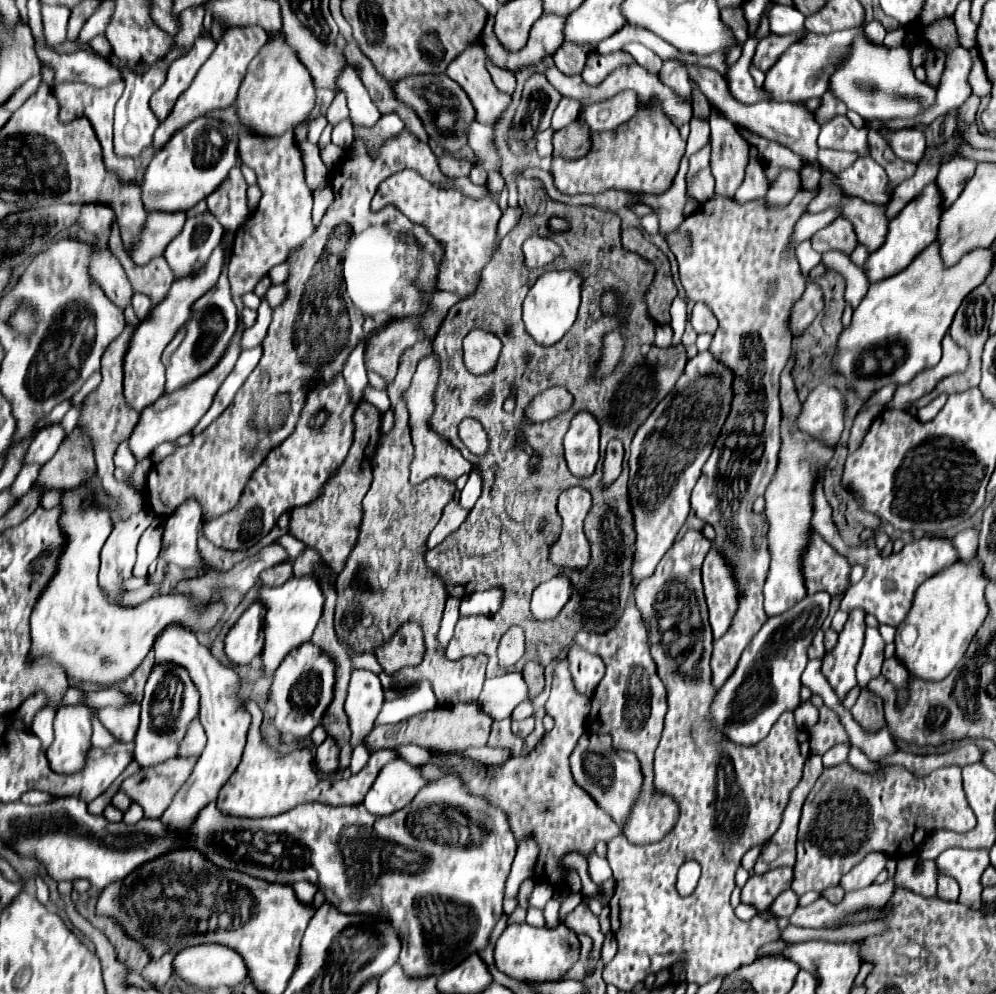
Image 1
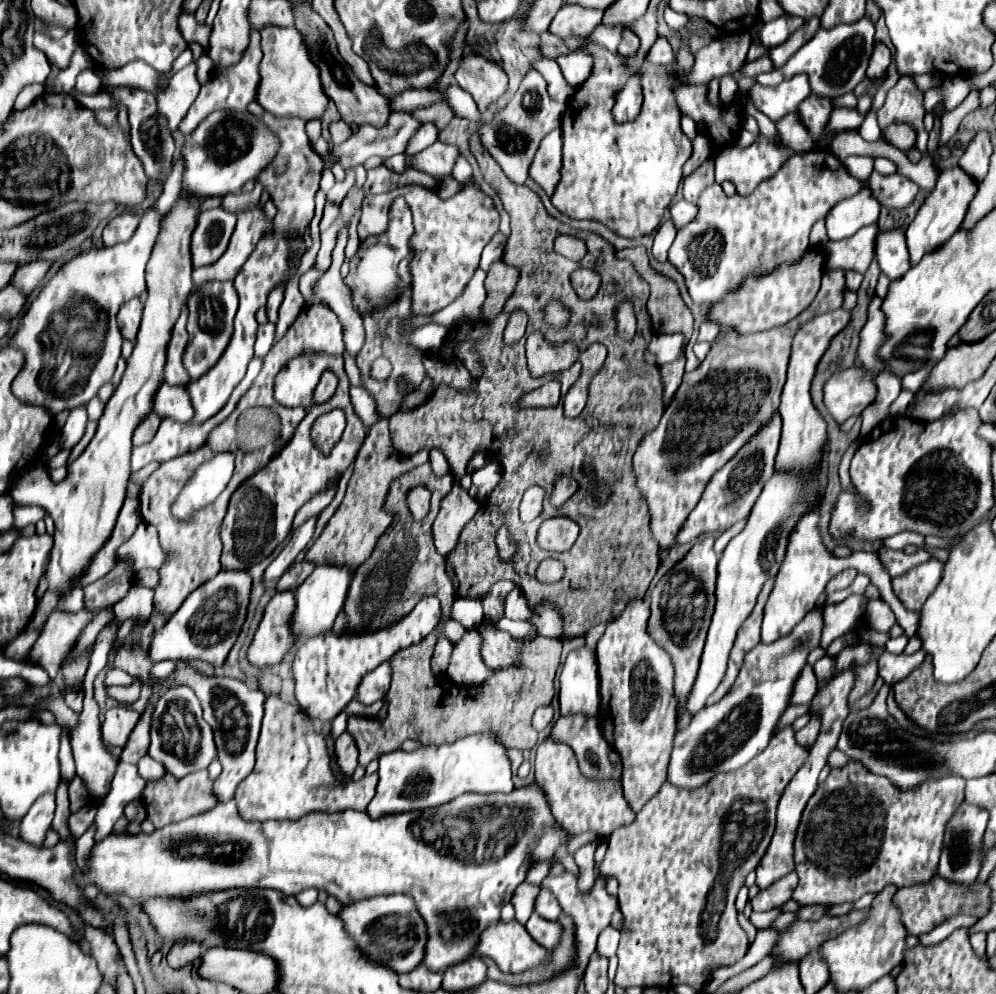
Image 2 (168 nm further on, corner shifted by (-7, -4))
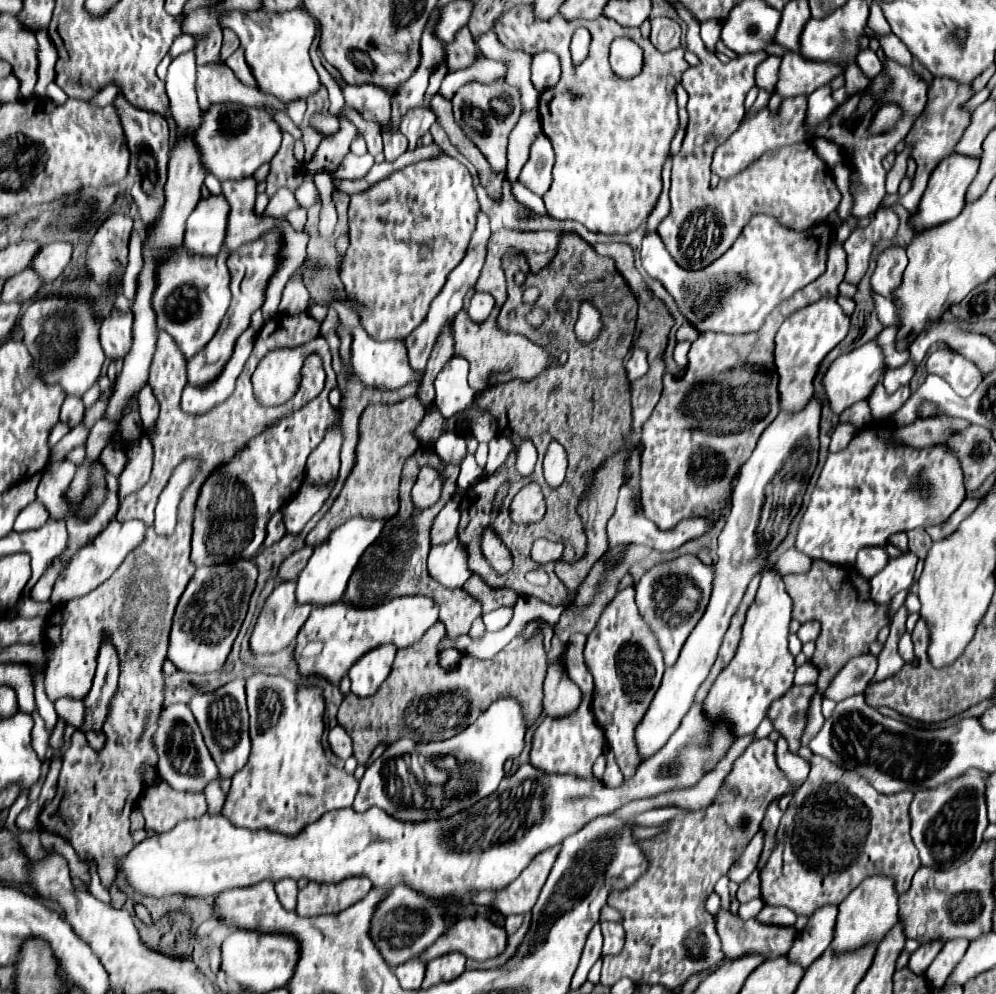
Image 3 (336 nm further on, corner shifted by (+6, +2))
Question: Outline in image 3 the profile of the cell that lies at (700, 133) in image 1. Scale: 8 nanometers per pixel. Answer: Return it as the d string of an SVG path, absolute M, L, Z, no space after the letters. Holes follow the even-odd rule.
M767 56L755 70L756 86L765 90L773 90L777 82L777 70L779 70L781 58L779 56Z

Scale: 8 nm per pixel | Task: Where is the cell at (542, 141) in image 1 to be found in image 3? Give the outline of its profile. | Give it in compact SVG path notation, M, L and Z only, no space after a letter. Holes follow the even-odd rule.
M541 132L531 144L531 154L519 174L519 182L537 196L543 196L551 186L551 168L553 168L553 148L547 136Z

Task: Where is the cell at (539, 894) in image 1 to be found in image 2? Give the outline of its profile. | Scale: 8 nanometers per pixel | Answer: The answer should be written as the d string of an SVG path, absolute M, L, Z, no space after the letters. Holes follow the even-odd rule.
M522 882L514 896L512 896L512 906L514 906L514 912L516 912L516 922L520 924L526 924L526 920L530 918L530 914L534 912L534 898L538 894L538 886L530 884L530 882Z

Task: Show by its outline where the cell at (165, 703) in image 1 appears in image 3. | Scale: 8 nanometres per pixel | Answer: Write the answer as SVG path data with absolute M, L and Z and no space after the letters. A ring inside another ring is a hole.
M187 704L165 706L157 720L153 736L153 748L157 754L157 772L175 790L203 790L211 778L217 778L217 766L203 742L201 730Z

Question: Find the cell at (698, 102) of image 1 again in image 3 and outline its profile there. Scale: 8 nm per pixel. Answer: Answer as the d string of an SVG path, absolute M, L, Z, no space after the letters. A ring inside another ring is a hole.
M651 20L649 40L659 52L669 52L681 44L681 28L675 20Z

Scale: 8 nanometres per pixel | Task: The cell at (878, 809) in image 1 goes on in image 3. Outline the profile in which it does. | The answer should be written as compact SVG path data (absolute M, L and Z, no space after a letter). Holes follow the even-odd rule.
M813 756L811 772L805 784L795 792L797 806L811 808L811 818L795 818L793 824L783 824L777 830L777 840L781 844L781 858L769 858L761 868L761 898L769 906L787 906L797 914L813 914L825 904L839 904L845 900L855 886L871 876L887 876L895 880L895 892L905 894L911 886L911 878L921 866L917 848L911 840L909 828L909 806L913 802L913 792L879 794L869 786L869 782L855 770L847 770L833 764L821 756Z

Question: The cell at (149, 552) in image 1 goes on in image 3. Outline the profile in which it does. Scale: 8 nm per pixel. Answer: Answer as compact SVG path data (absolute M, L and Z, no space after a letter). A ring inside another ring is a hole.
M103 642L99 656L97 656L97 672L93 678L91 692L85 698L85 724L83 732L93 728L99 730L107 718L107 708L111 704L111 698L117 692L117 682L119 682L119 654L113 646L113 642Z

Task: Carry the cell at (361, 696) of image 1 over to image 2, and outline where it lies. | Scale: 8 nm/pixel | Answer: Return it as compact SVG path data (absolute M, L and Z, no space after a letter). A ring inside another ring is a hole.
M384 662L362 678L356 698L366 706L374 704L376 700L382 700L390 688L390 680L392 680L392 668L388 662Z

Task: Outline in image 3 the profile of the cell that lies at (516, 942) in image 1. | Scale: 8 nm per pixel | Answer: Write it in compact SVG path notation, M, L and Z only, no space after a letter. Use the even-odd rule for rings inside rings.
M465 916L449 928L433 946L423 954L423 962L439 958L447 952L461 952L473 960L489 960L503 954L507 948L507 930L495 926L481 916Z

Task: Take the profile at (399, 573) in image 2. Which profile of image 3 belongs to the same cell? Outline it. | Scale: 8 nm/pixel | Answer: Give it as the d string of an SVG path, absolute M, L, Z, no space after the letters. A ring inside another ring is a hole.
M419 448L403 466L403 474L401 474L401 486L399 486L399 500L401 500L401 508L397 512L397 516L393 520L401 522L401 524L385 524L383 526L383 534L365 550L363 558L359 560L357 568L353 570L347 590L341 598L341 602L351 604L351 606L377 606L377 604L385 604L387 600L393 600L397 596L405 596L405 594L423 594L421 590L443 590L439 586L437 580L433 580L427 572L427 554L429 554L429 530L431 530L431 522L435 518L435 514L439 514L439 510L443 508L443 502L447 502L447 498L451 498L455 494L457 488L457 474L459 474L459 466L447 466L443 462L439 462L439 456L435 454L435 450L425 450ZM425 464L437 468L441 466L441 472L449 472L449 480L445 480L443 490L441 490L441 498L439 502L433 506L426 508L421 512L411 504L411 486L419 474L419 468Z

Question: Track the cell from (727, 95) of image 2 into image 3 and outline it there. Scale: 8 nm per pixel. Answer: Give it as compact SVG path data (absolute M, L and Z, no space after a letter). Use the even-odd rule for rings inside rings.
M707 20L701 24L701 38L705 46L715 54L715 44L721 40L721 24L715 20Z

